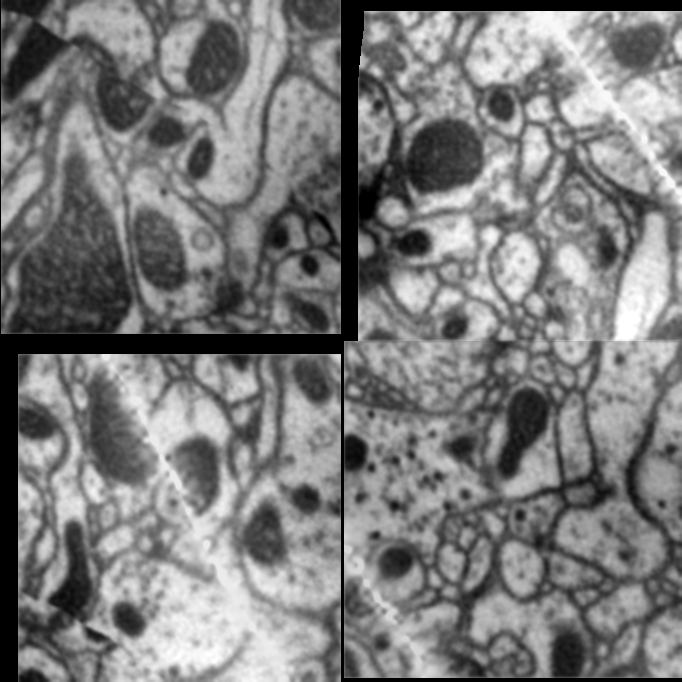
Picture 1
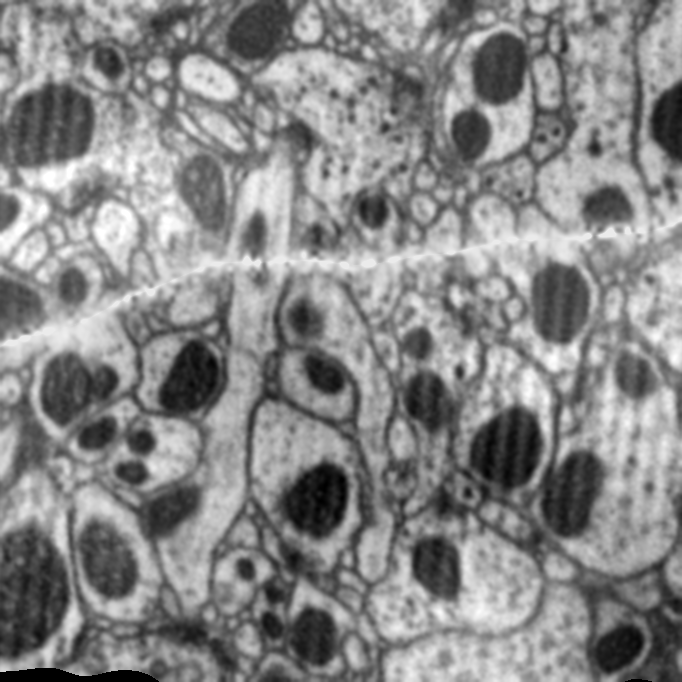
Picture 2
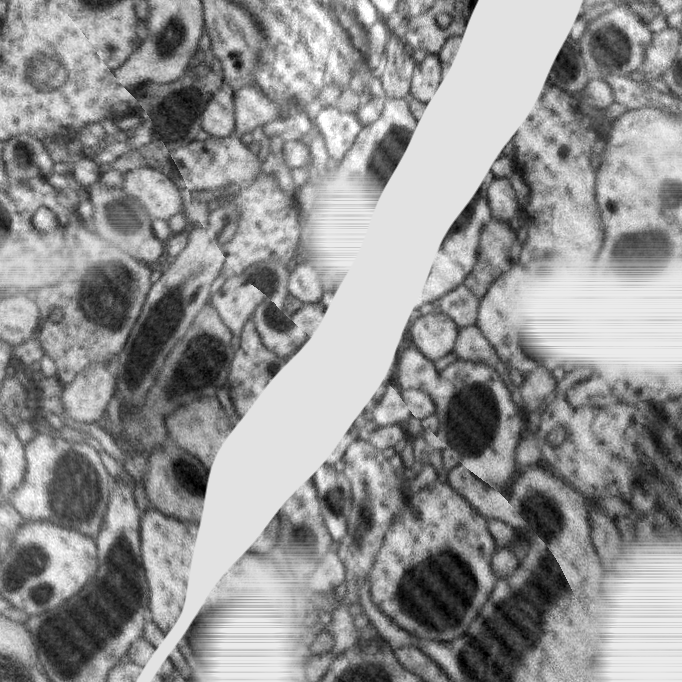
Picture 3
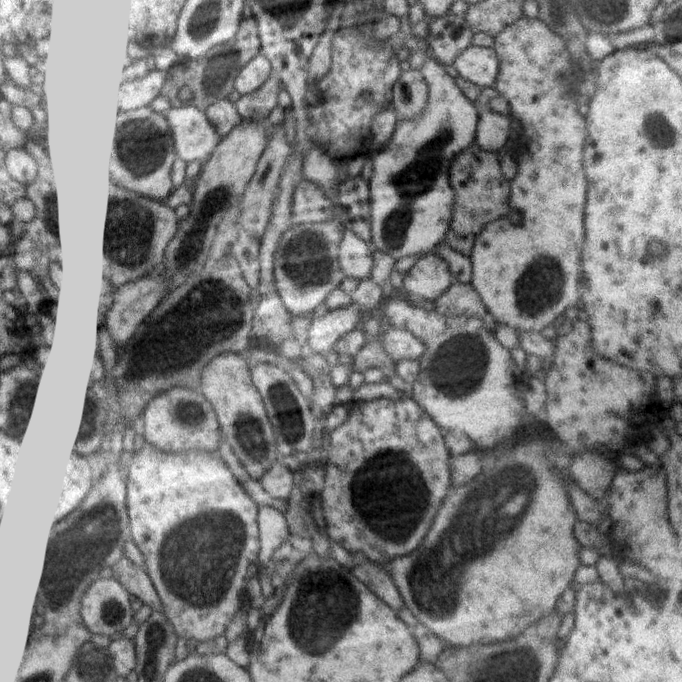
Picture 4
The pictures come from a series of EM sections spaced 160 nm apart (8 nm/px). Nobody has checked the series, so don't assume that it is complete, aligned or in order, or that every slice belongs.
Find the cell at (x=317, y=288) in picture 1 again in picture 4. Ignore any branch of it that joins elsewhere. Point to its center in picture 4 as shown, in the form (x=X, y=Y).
(x=105, y=606)

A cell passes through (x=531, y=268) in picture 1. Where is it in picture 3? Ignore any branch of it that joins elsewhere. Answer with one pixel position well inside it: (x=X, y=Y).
(x=15, y=320)

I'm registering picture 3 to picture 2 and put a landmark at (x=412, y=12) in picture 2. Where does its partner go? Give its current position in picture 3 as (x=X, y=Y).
(x=319, y=108)

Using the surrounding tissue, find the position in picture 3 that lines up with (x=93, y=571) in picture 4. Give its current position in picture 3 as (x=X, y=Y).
(x=108, y=648)

